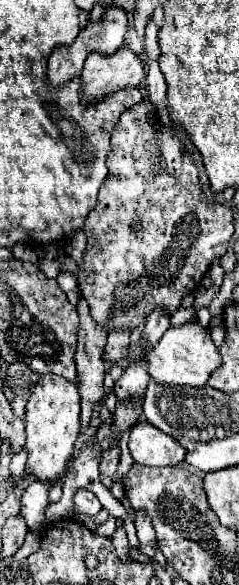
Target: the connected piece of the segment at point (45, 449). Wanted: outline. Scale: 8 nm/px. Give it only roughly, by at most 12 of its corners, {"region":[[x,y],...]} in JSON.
{"region":[[42,375],[26,405],[26,469],[62,497],[80,435],[74,383]]}

